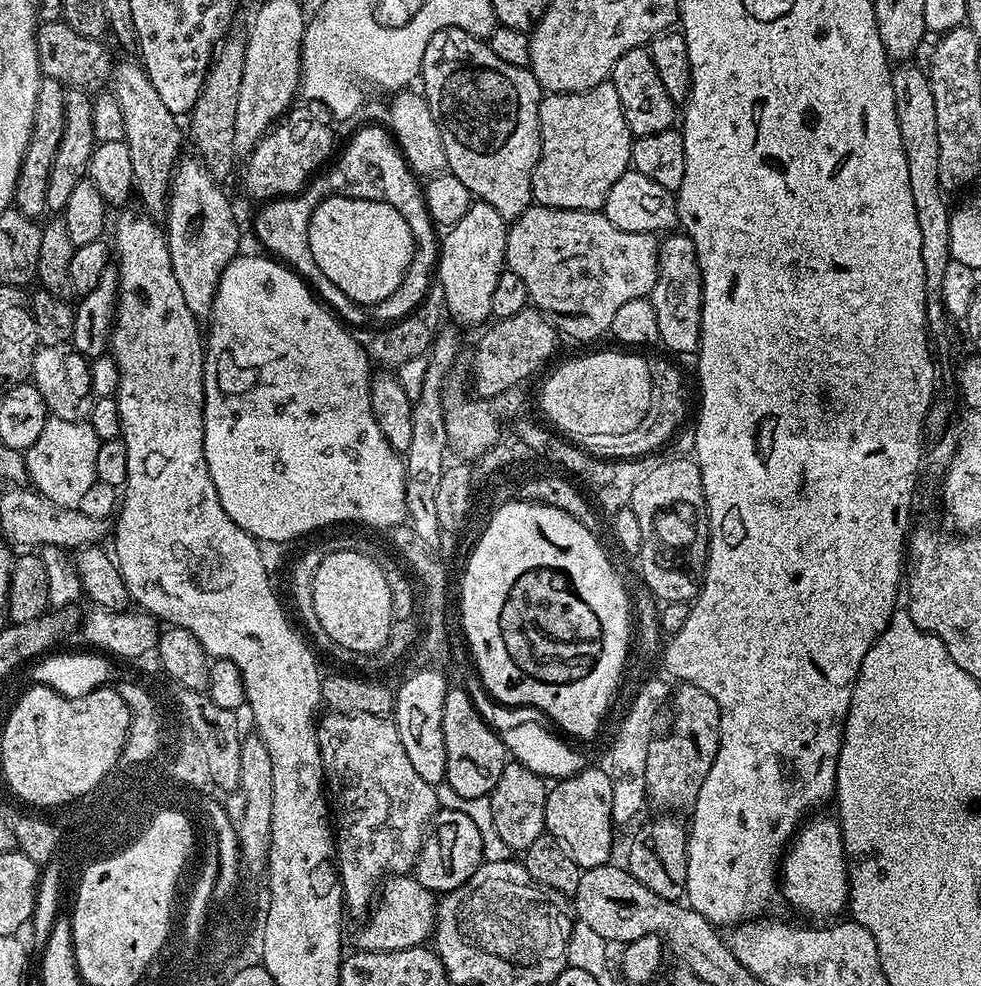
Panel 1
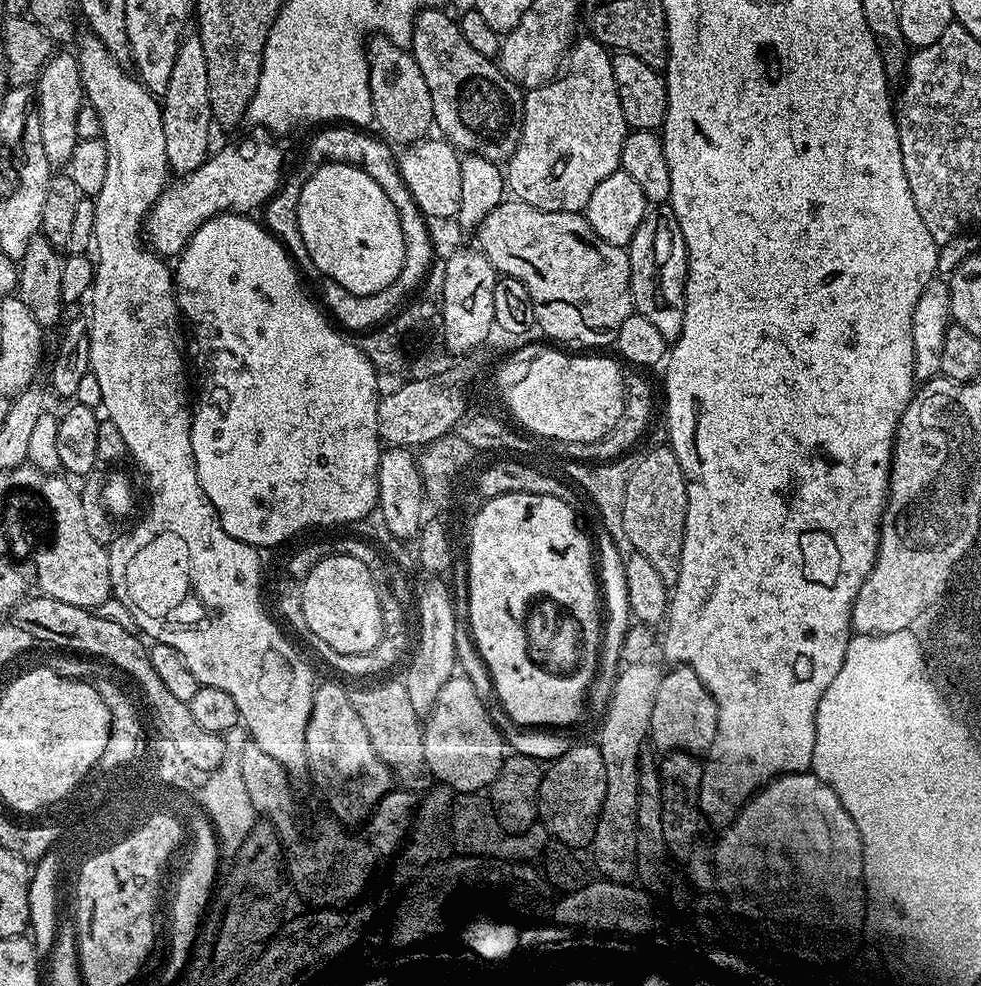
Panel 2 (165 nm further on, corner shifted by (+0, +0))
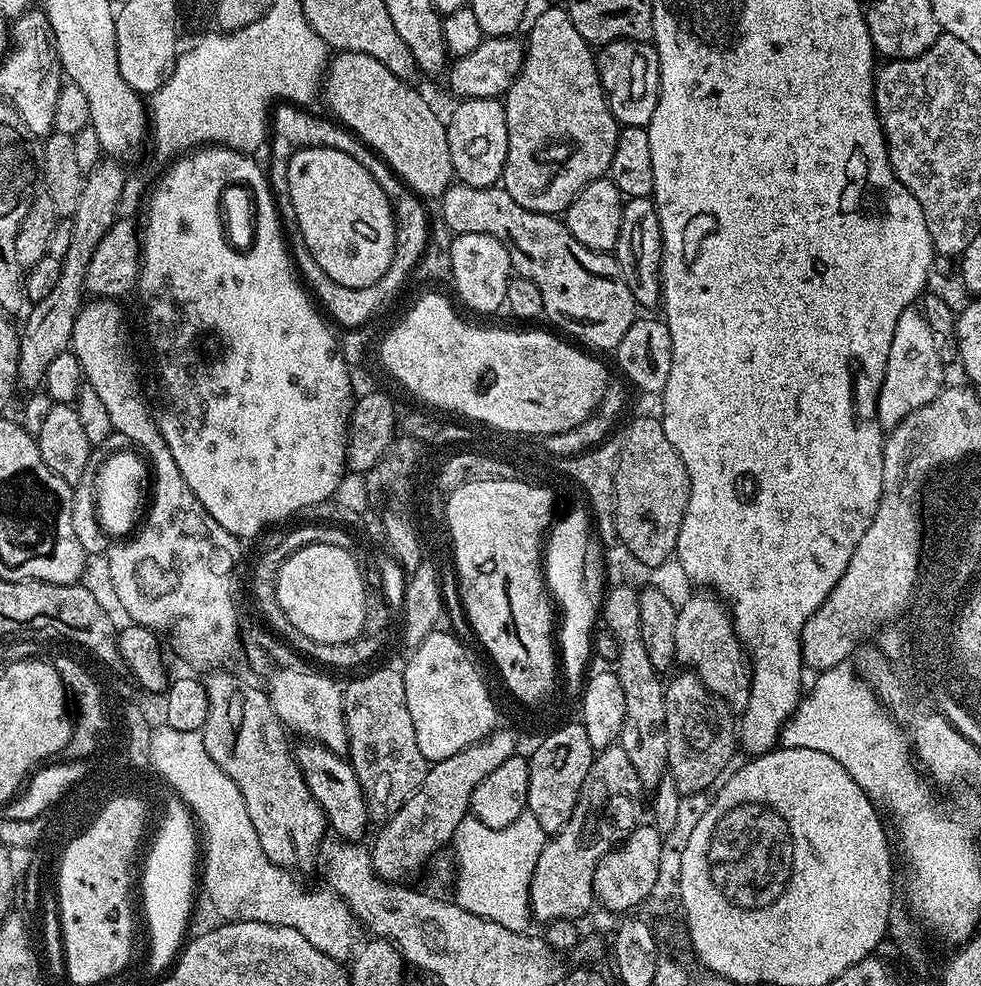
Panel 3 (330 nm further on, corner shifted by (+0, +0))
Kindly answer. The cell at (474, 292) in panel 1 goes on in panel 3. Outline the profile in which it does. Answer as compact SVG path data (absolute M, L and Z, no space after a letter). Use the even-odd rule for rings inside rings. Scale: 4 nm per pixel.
M464 98L457 104L460 105L453 110L452 117L447 117L446 120L453 177L466 186L495 188L503 181L506 154L508 153L508 131L506 130L504 105L496 98L490 100L469 100Z

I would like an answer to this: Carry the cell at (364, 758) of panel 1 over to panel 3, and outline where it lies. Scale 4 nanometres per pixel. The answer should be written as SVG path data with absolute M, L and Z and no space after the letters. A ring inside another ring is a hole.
M301 666L280 668L266 684L266 691L274 714L288 730L297 732L297 737L315 740L334 754L344 756L348 750L348 731L344 721L344 690L338 690L336 680L327 671L314 674Z

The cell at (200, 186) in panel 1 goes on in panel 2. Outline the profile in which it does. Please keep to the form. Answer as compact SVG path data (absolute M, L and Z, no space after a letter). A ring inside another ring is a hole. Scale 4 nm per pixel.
M188 34L181 39L178 54L174 54L170 82L166 82L160 113L162 130L166 133L166 158L169 169L176 174L198 170L198 166L202 166L202 162L210 155L208 143L212 140L212 128L214 129L210 82L206 75L206 53L202 50L199 35Z

